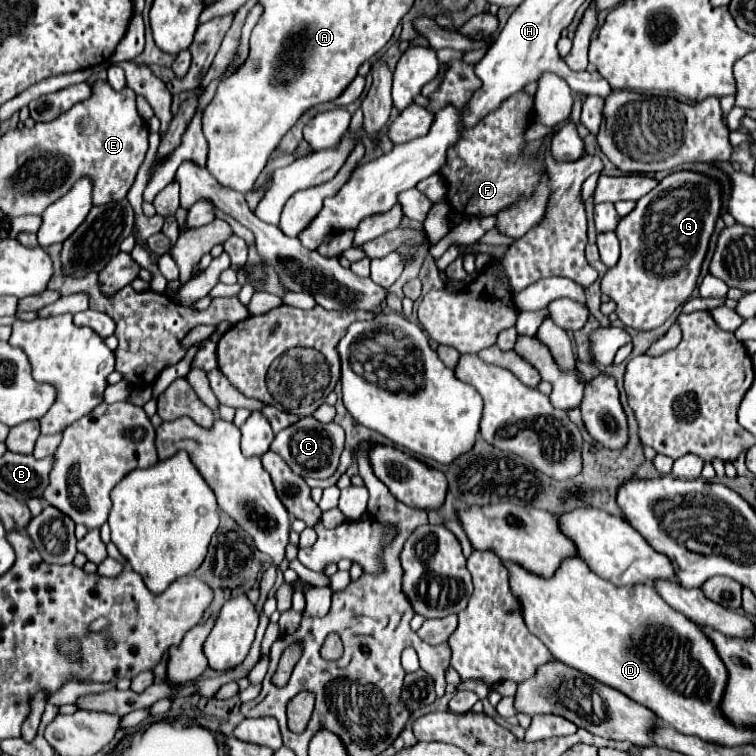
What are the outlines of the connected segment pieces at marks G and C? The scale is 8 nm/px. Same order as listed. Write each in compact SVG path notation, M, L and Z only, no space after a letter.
M677 170L667 174L655 192L643 196L635 210L619 220L615 234L621 242L619 262L601 278L601 292L617 302L617 316L625 326L635 330L653 330L661 326L681 304L685 304L695 290L703 260L709 250L709 240L721 214L721 184L695 170Z
M305 416L293 426L281 430L279 434L275 434L275 440L271 442L271 450L279 454L291 466L293 472L305 478L329 478L337 470L339 454L343 452L343 446L345 446L343 428L337 426L335 422L323 426L313 416Z

